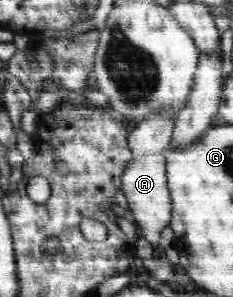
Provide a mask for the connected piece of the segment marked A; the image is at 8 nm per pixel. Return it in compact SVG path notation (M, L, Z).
M164 155L134 157L123 173L121 189L127 198L141 236L145 237L155 249L159 246L161 231L169 226L172 220L172 198L168 189L167 162Z

